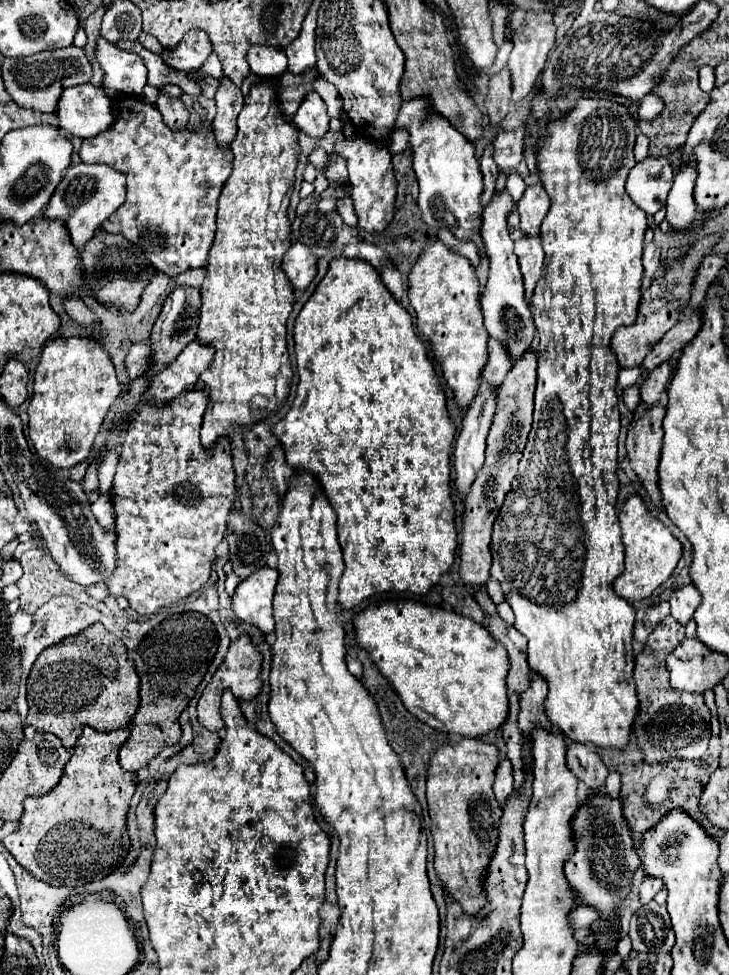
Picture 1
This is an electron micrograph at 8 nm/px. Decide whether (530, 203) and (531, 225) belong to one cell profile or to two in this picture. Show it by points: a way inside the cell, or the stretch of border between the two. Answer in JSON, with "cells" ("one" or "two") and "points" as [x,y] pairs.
{"cells":"one","points":[[533,214]]}

